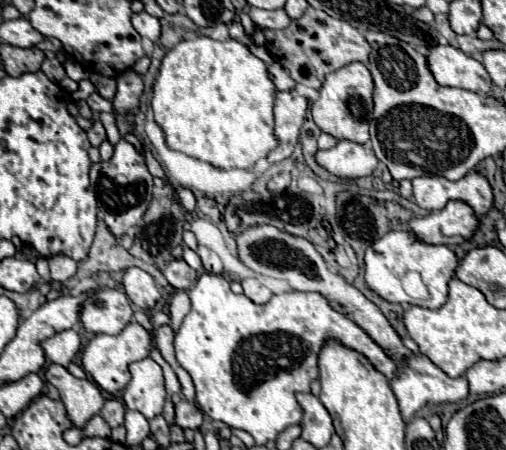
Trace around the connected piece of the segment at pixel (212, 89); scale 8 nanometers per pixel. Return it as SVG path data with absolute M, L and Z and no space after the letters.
M196 36L192 40L178 42L162 60L158 80L154 84L152 110L154 120L164 130L166 146L170 150L184 152L192 158L204 160L220 170L248 170L267 158L268 152L278 144L274 138L274 94L276 88L268 78L266 64L250 54L250 50L238 40L212 40L208 36Z

